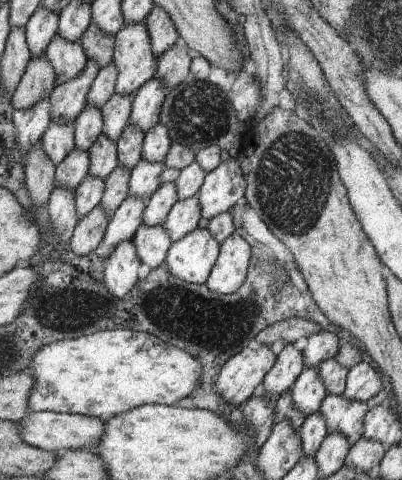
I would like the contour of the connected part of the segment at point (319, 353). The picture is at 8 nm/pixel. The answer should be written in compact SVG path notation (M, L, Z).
M320 330L307 338L308 343L302 350L302 357L304 357L305 366L309 367L319 367L326 359L335 357L341 343L336 333L326 330Z

